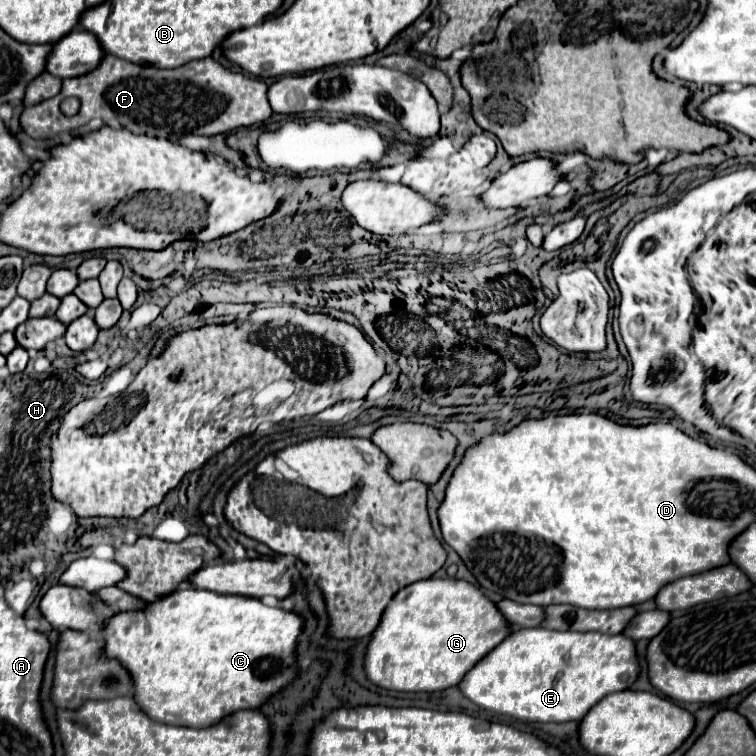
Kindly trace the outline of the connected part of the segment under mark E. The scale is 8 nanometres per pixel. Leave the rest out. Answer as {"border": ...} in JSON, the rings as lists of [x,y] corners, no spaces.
{"border":[[[522,628],[510,632],[470,668],[458,690],[480,708],[528,722],[580,722],[606,694],[626,690],[638,676],[634,642],[622,634],[556,632]]]}

